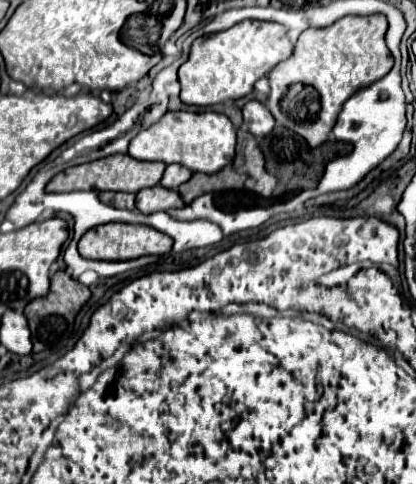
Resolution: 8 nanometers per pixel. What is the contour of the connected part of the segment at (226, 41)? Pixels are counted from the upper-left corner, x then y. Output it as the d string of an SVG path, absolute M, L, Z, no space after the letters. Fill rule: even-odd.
M243 20L229 30L197 38L189 60L179 68L181 100L193 106L213 106L225 100L237 100L253 90L253 84L292 55L295 42L289 40L286 26L259 20Z

